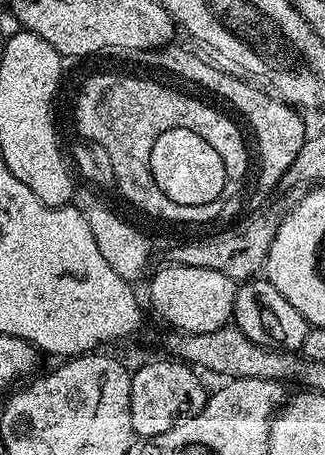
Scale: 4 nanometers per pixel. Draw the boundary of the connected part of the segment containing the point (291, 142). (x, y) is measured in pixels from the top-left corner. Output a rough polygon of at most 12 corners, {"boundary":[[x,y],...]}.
{"boundary":[[225,68],[210,88],[262,137],[262,189],[274,193],[308,128],[303,114]]}

